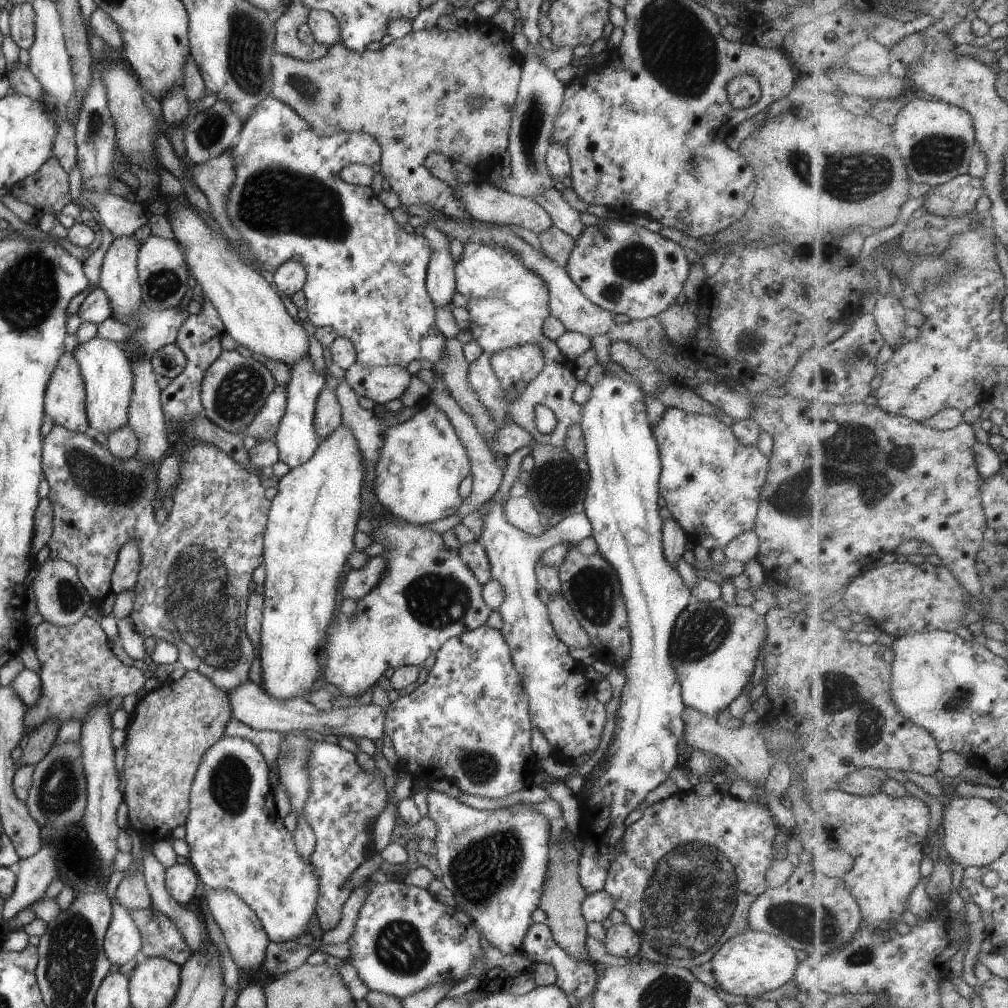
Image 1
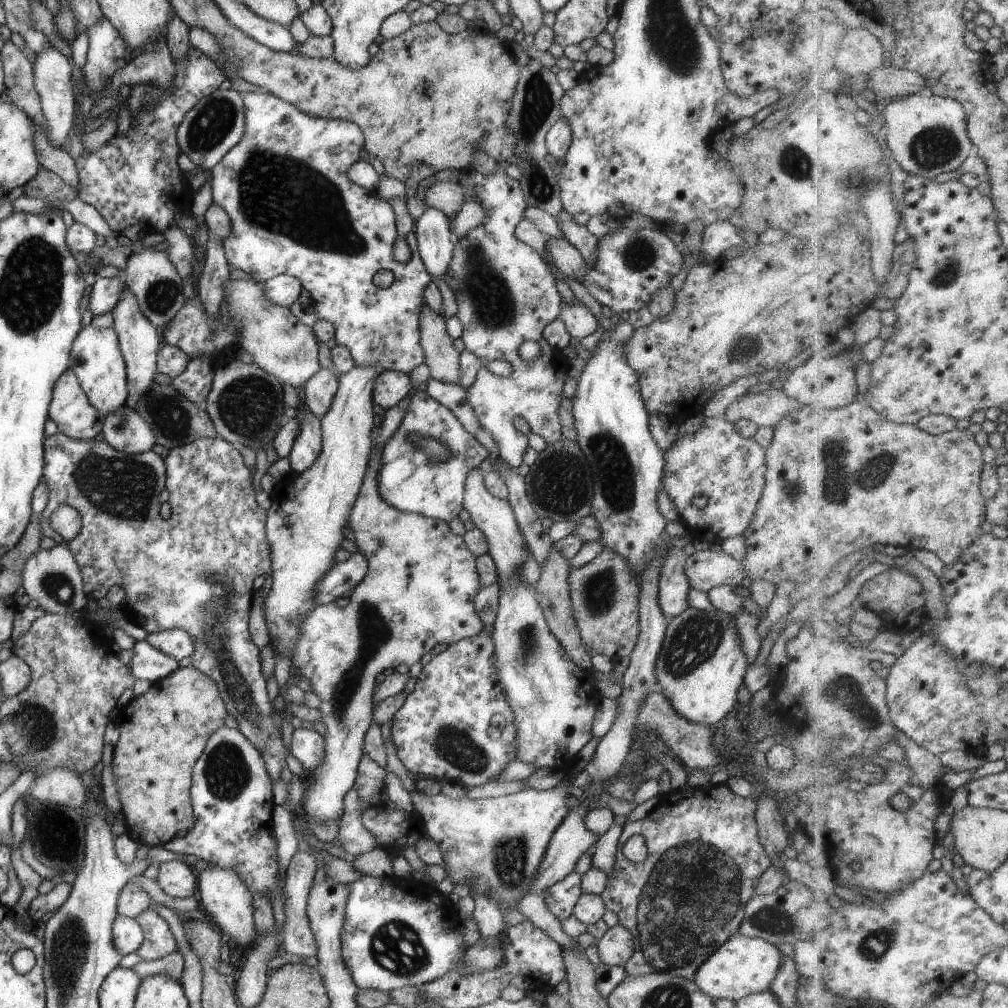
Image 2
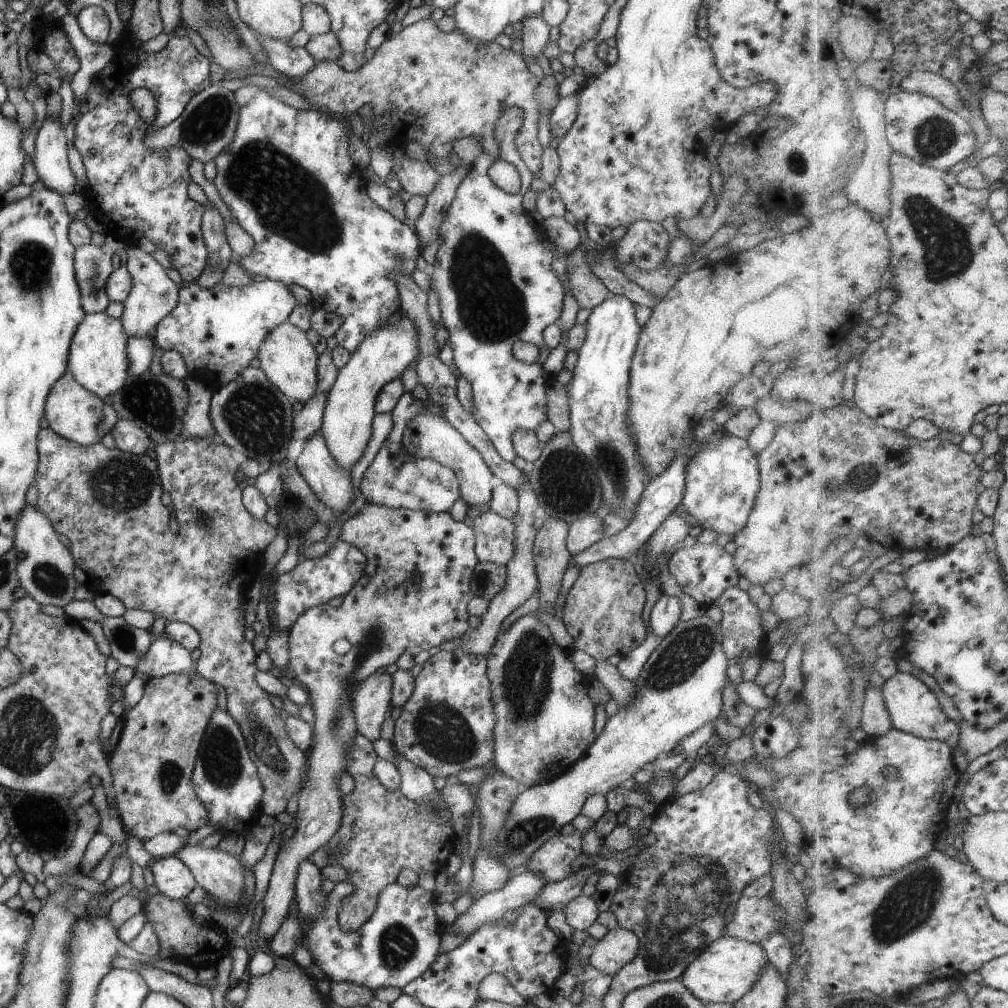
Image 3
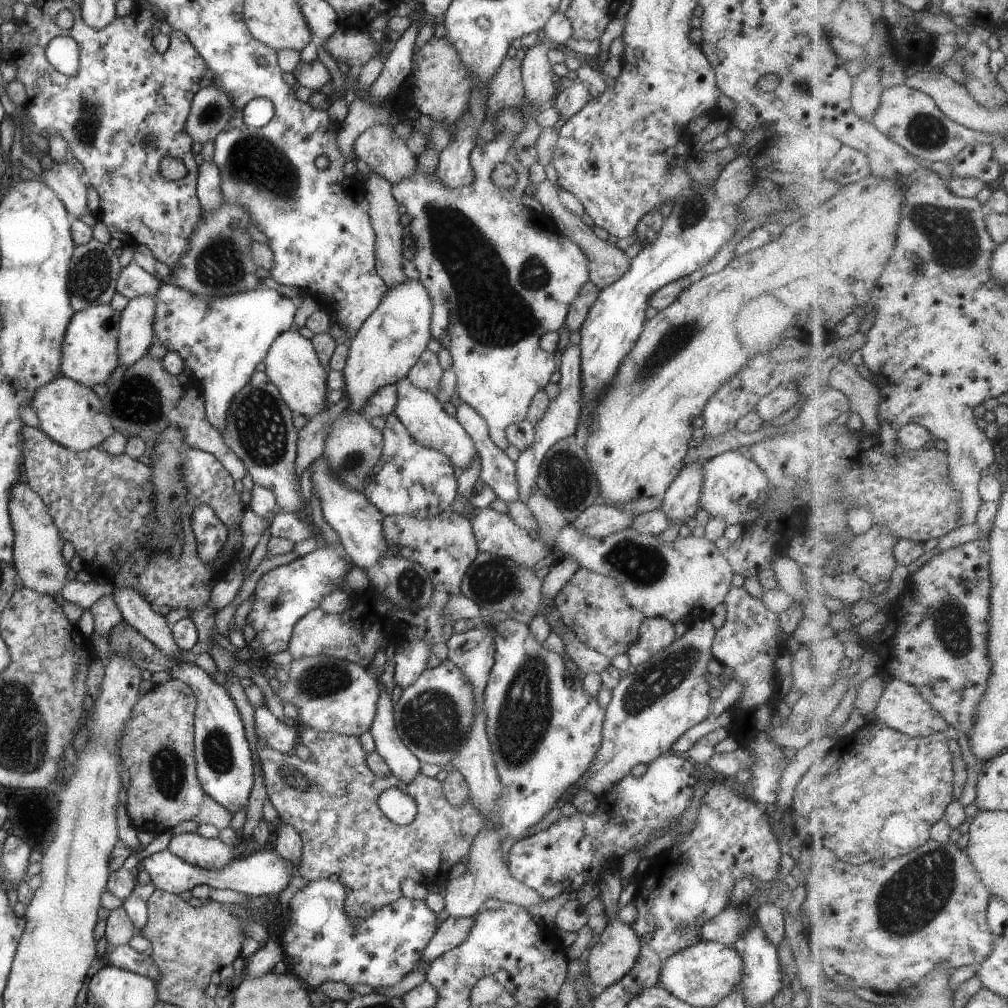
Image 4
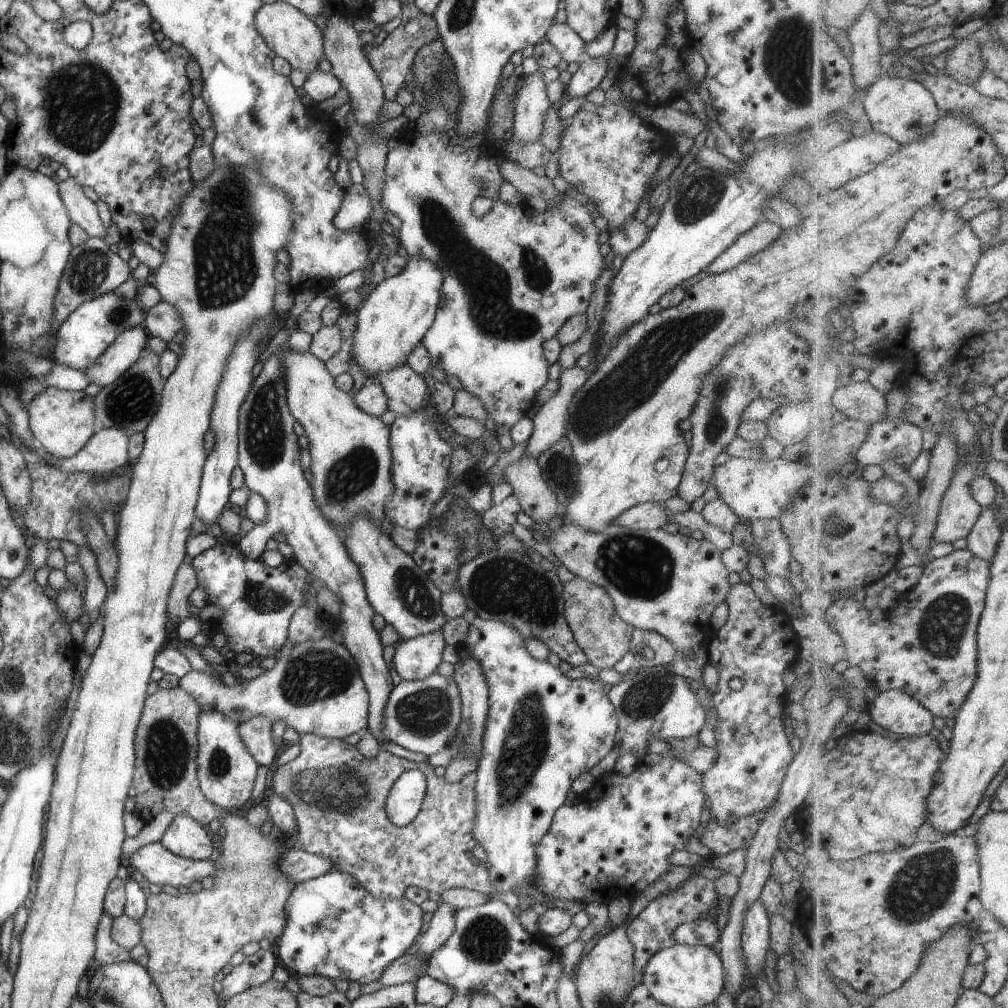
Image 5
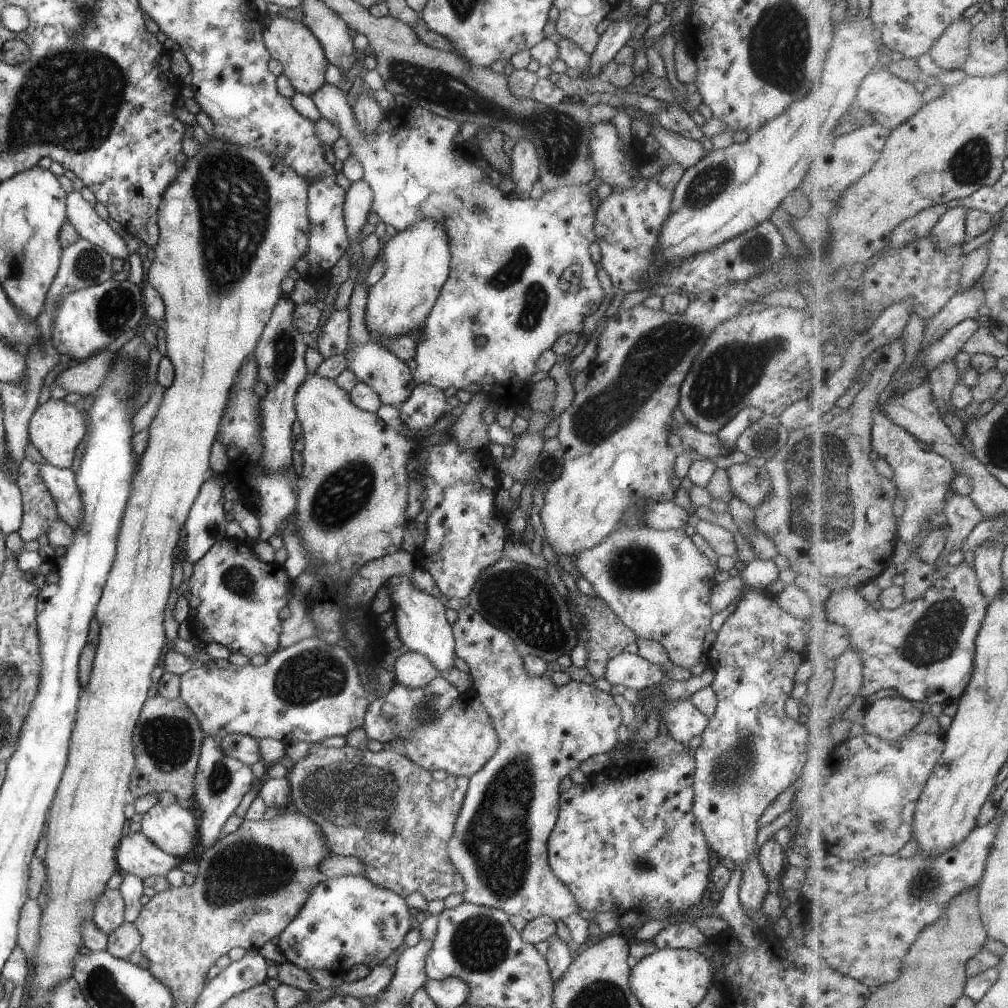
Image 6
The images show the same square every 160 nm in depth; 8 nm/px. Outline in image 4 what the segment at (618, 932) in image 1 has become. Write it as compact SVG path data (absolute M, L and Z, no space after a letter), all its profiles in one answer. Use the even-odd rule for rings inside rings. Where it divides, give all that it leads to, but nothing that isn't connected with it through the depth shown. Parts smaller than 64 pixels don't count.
M615 918L609 919L585 960L585 973L596 993L625 976L625 972L635 964L639 950L638 937L630 926Z

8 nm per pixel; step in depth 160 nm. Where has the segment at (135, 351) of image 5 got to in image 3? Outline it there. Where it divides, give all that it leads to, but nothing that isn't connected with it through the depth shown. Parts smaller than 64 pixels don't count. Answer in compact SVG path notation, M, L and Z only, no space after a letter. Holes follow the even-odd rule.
M138 247L126 248L127 262L125 267L131 276L131 290L122 303L123 311L119 322L121 322L126 338L133 336L147 336L153 332L159 320L169 314L177 304L177 288L165 274L163 269L150 254L145 254Z

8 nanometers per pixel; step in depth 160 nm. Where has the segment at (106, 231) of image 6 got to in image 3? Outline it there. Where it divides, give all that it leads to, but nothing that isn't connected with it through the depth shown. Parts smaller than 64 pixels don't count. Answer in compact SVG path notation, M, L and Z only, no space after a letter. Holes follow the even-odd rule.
M45 118L35 138L35 152L32 158L37 180L40 180L44 188L61 196L75 194L75 188L78 188L76 178L68 166L65 141L64 129L59 126L58 118Z

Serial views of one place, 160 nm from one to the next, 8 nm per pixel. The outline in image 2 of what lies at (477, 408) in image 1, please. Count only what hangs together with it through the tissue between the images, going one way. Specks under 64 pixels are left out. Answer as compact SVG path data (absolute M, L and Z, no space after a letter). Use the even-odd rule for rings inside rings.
M423 304L417 328L423 362L429 368L430 378L446 384L457 384L459 353L453 348L452 339L447 335L444 318Z

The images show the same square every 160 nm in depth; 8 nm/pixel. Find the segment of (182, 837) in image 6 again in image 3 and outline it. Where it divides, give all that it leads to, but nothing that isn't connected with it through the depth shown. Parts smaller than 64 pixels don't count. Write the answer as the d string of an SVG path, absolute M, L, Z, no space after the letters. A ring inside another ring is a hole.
M199 842L183 846L174 853L201 887L214 901L235 904L243 890L243 870L239 857L216 848L201 847Z

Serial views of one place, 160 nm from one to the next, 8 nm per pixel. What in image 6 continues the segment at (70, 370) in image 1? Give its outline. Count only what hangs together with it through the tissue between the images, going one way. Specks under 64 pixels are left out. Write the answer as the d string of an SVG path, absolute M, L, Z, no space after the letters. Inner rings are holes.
M47 399L46 402L34 408L28 420L28 440L37 448L47 463L54 467L69 469L75 448L79 441L85 436L86 427L83 416L73 403L67 403L63 399Z

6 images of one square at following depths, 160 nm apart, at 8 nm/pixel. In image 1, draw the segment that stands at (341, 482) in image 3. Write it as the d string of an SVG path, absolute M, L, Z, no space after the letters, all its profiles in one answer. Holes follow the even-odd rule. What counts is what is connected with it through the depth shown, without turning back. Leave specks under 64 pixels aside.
M308 356L299 358L290 368L289 380L285 386L286 403L285 412L278 424L277 432L273 436L275 446L277 446L278 458L287 464L289 468L297 468L300 464L305 464L317 447L319 446L319 438L315 432L314 408L315 398L319 394L319 390L323 388L323 384L328 380L324 374L319 374L313 370L313 364Z

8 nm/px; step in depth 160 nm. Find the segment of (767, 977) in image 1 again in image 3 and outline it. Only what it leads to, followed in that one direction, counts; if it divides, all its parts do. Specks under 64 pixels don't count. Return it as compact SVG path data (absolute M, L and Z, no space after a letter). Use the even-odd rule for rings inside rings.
M719 937L707 944L681 972L681 984L702 1003L734 1004L759 978L766 962L759 943L743 942L729 937Z

